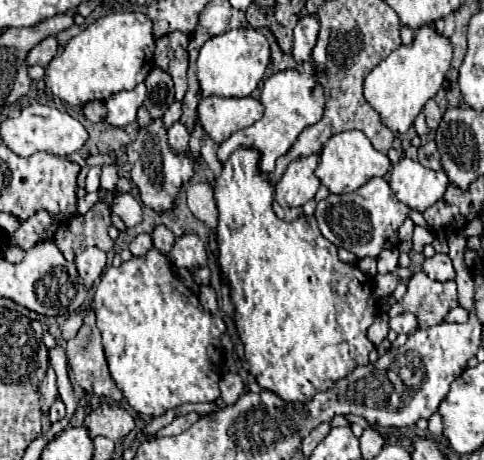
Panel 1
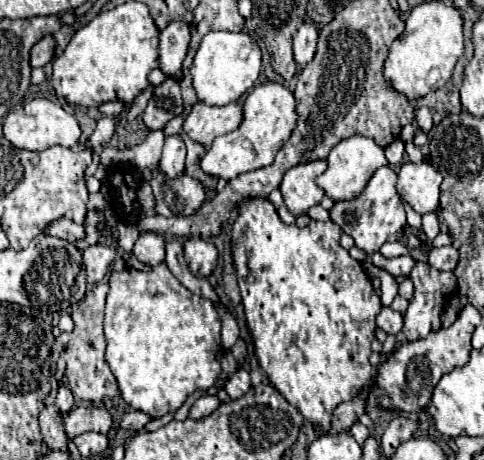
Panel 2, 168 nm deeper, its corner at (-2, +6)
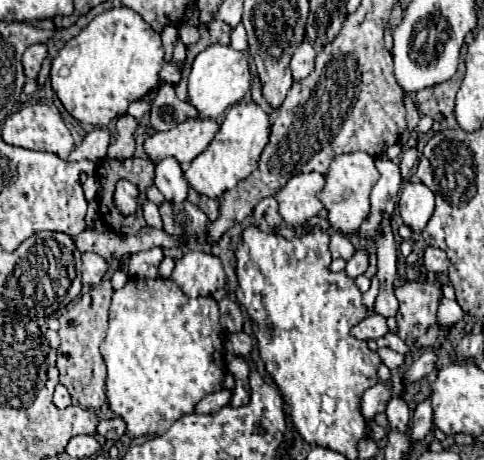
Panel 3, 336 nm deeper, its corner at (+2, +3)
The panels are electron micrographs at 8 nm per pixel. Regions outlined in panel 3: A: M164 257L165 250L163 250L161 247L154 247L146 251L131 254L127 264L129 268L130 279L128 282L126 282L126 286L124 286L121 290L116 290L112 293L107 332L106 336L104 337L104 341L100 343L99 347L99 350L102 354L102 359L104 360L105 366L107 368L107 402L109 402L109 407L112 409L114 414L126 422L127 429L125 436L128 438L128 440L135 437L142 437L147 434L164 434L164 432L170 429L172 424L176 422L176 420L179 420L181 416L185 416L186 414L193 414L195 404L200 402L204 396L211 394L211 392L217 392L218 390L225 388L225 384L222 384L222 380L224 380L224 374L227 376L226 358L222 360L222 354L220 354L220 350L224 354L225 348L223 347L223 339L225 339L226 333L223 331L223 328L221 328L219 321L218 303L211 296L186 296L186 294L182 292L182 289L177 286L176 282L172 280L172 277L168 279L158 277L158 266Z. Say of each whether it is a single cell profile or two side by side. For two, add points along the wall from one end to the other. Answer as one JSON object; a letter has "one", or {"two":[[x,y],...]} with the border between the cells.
{"A":{"two":[[130,277],[144,277],[157,277]]}}

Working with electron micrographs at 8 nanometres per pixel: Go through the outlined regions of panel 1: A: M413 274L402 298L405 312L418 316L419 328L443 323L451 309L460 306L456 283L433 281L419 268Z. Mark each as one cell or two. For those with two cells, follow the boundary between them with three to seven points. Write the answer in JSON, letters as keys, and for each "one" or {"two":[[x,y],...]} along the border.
{"A":"one"}

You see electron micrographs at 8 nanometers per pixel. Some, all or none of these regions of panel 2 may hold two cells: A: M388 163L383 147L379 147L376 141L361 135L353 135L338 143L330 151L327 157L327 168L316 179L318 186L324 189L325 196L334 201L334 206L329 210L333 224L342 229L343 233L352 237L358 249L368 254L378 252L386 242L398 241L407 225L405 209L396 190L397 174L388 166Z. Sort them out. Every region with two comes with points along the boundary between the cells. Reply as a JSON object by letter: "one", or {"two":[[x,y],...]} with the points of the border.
{"A":{"two":[[387,164],[380,166],[371,175],[364,188],[356,196],[351,199],[334,202]]}}

